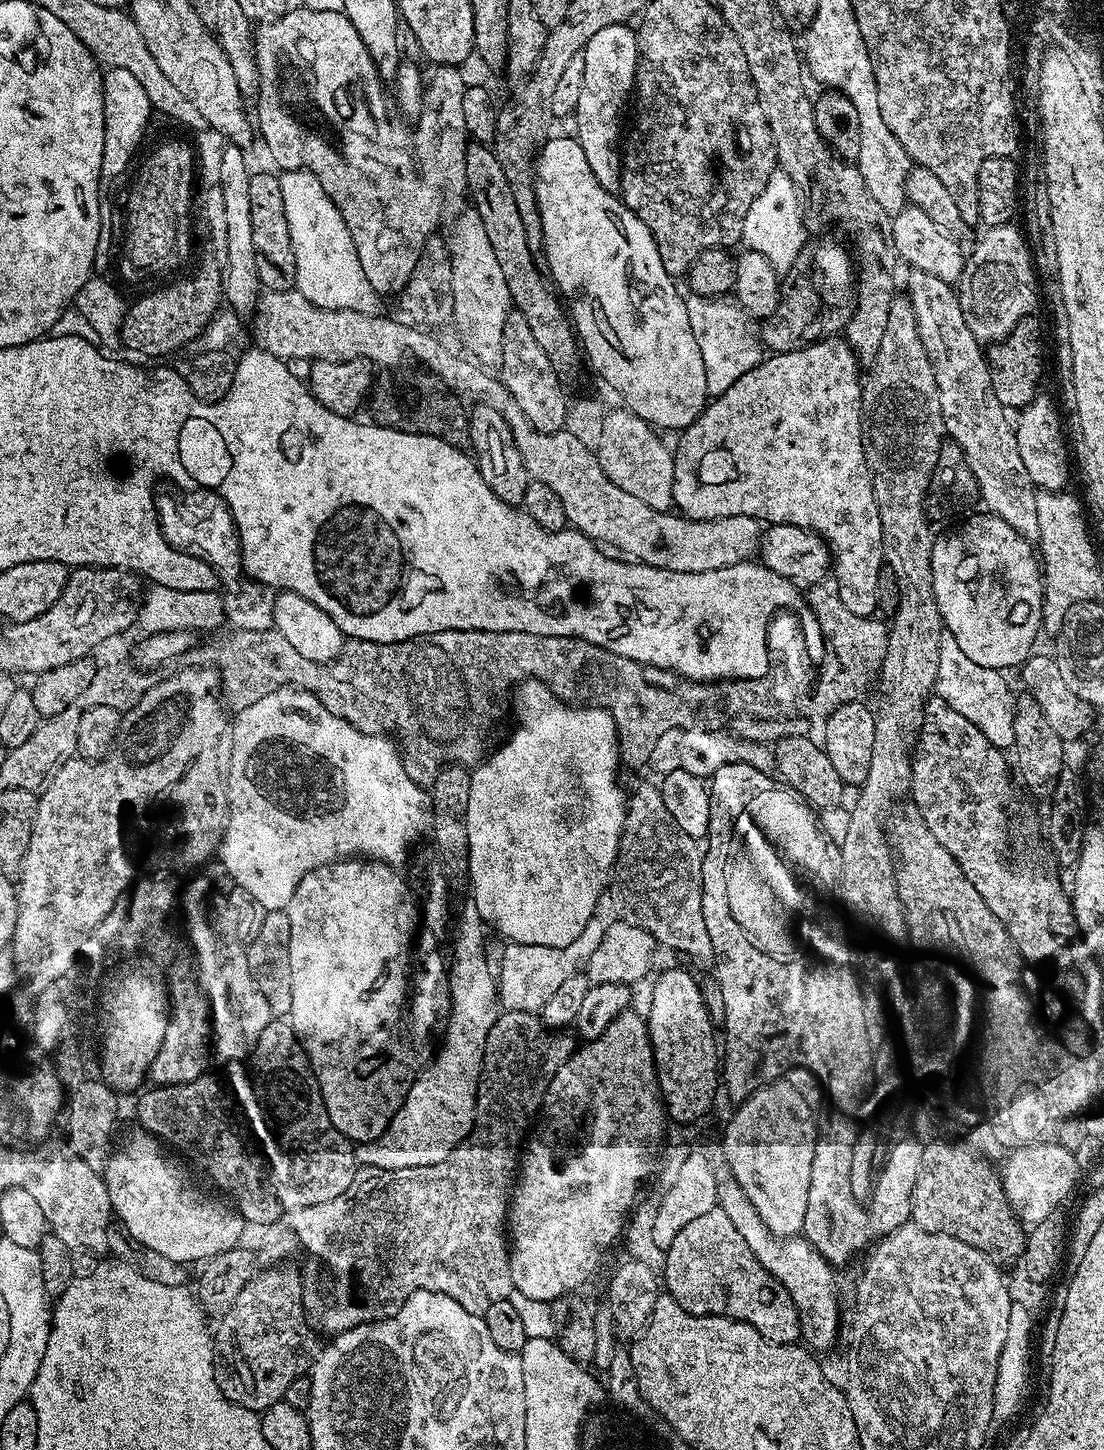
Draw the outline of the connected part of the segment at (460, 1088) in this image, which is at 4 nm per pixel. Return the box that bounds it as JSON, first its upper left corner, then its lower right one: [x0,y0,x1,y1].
[355,896,606,1170]

